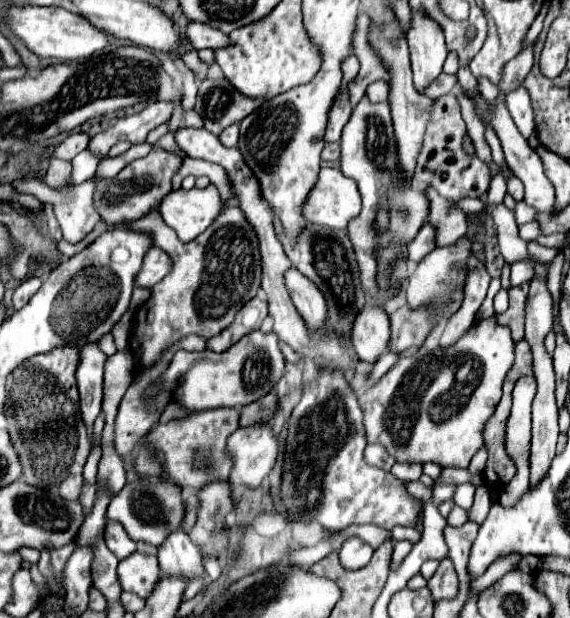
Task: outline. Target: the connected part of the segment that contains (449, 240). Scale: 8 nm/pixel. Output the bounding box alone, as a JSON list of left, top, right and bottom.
[427,188,469,246]

